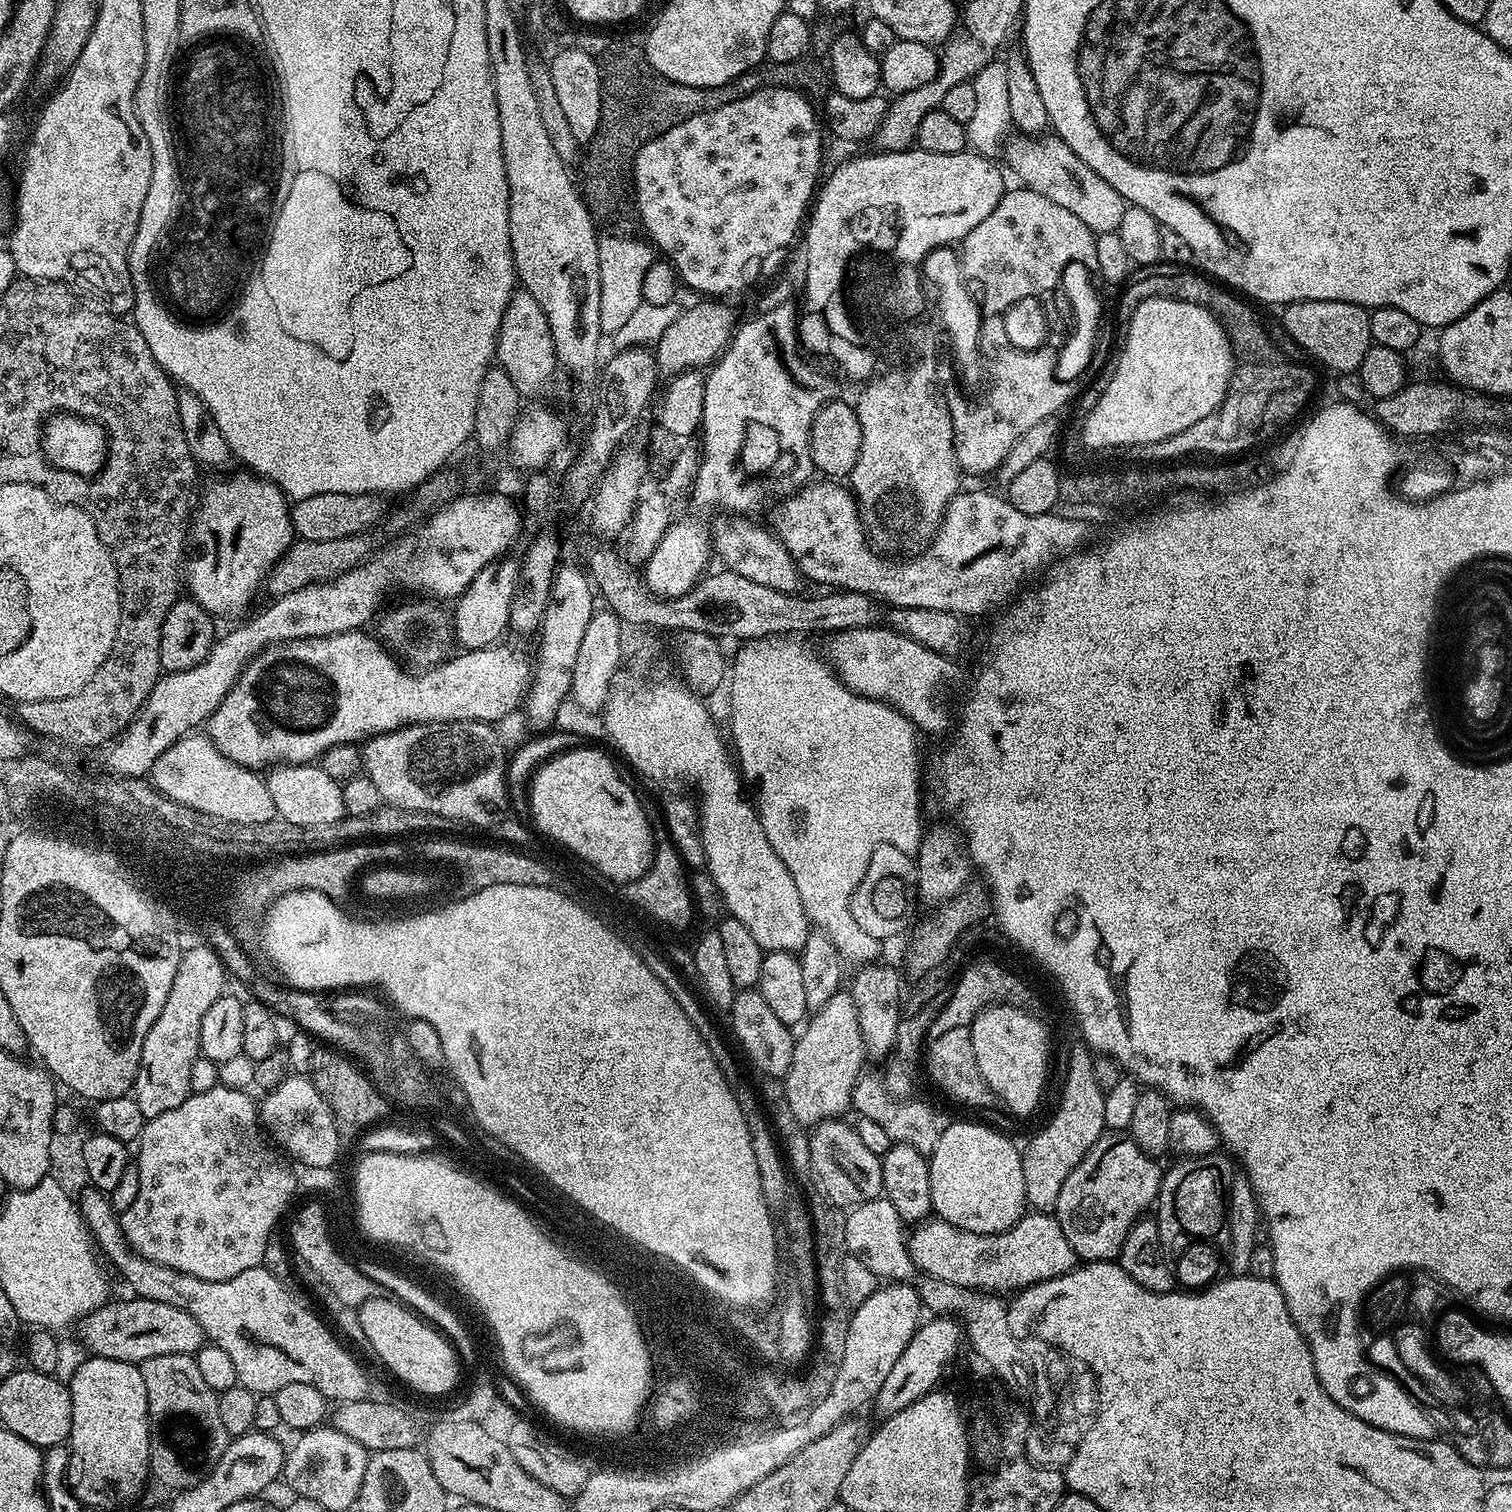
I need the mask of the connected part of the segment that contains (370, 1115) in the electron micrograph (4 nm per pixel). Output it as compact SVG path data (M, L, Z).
M329 1046L313 1047L310 1079L318 1094L322 1094L322 1102L326 1102L341 1134L363 1134L389 1119L387 1116L390 1101L376 1089L375 1082L351 1056Z

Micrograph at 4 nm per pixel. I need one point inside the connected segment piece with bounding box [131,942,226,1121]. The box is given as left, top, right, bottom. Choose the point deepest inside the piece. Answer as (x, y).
(163, 1081)

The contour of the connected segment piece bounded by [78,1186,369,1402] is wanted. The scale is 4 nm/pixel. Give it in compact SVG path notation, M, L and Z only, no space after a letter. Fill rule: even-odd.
M85 1187L78 1196L78 1211L99 1253L120 1271L133 1297L166 1302L186 1310L211 1343L222 1346L234 1361L236 1383L257 1394L275 1394L290 1382L318 1386L330 1402L362 1400L369 1395L368 1376L360 1364L336 1341L337 1333L327 1328L310 1309L288 1293L289 1285L274 1278L264 1267L242 1270L234 1278L207 1280L182 1274L170 1266L150 1262L130 1247L111 1199L99 1188Z

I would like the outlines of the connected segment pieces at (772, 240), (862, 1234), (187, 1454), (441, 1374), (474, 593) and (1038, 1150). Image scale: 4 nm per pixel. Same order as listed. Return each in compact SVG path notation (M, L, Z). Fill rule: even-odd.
M760 88L754 94L750 94L746 98L738 98L738 102L730 102L726 106L718 106L718 110L705 110L694 114L690 118L686 118L686 122L678 122L678 126L674 126L675 132L670 132L668 136L664 136L664 139L656 141L654 144L650 144L648 147L645 147L644 152L641 153L640 163L637 169L637 179L639 180L640 188L640 205L644 211L644 218L648 221L648 226L652 230L652 235L656 236L657 240L660 241L660 244L663 244L664 248L667 248L666 257L670 261L673 268L676 270L677 277L681 281L684 280L693 288L696 292L704 292L705 297L708 298L728 298L731 292L744 292L747 290L748 286L751 284L752 279L760 272L760 255L763 254L764 248L768 252L776 252L779 248L782 250L787 249L789 245L793 243L792 239L796 236L796 231L801 231L802 225L806 220L806 213L810 208L810 201L813 199L814 193L818 188L818 181L821 179L820 176L820 128L822 132L822 124L818 119L818 112L811 108L809 97L796 92L793 88ZM752 220L760 220L760 232L755 232L752 229Z
M883 1198L862 1202L851 1209L845 1218L845 1249L847 1255L858 1258L884 1282L911 1283L918 1269L908 1254L906 1230L898 1212Z
M158 1354L139 1365L139 1370L142 1382L146 1382L149 1417L161 1420L168 1427L164 1436L152 1436L152 1449L148 1452L151 1475L171 1490L194 1486L226 1454L230 1437L218 1411L219 1395L206 1386L195 1355ZM199 1440L204 1443L204 1460L200 1460L200 1448L196 1445Z
M370 1298L370 1302L362 1302L357 1316L371 1351L402 1383L428 1396L444 1396L455 1386L462 1366L457 1351L431 1323L399 1299Z
M501 558L478 573L474 582L455 601L456 609L451 609L454 640L461 649L486 648L495 645L500 636L509 629L512 615L510 606L520 586L520 565L514 559Z
M1076 1042L1068 1052L1068 1069L1064 1072L1060 1105L1057 1106L1052 1121L1028 1145L1023 1145L1020 1154L1027 1207L1037 1212L1051 1213L1066 1178L1070 1178L1074 1166L1086 1158L1094 1142L1098 1142L1105 1131L1104 1091L1098 1086L1098 1078L1094 1074L1094 1053L1087 1044Z

